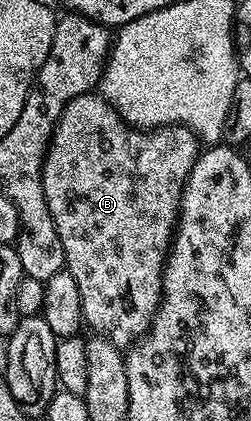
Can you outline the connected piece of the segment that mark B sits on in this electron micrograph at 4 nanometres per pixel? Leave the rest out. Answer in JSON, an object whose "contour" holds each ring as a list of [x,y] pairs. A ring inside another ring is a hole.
{"contour":[[[98,92],[82,94],[69,104],[65,104],[63,115],[51,134],[51,142],[47,145],[47,155],[43,158],[43,191],[45,204],[49,208],[49,216],[53,216],[53,224],[57,228],[57,236],[61,236],[61,248],[65,248],[64,267],[77,280],[77,288],[81,288],[81,304],[83,305],[83,321],[94,333],[107,338],[120,348],[127,348],[147,333],[152,320],[163,299],[163,263],[167,261],[167,252],[171,248],[171,239],[175,236],[175,227],[179,224],[179,205],[183,199],[183,186],[187,182],[189,172],[201,153],[201,143],[196,134],[187,126],[172,124],[156,126],[153,130],[140,130],[130,126],[122,116]]]}

